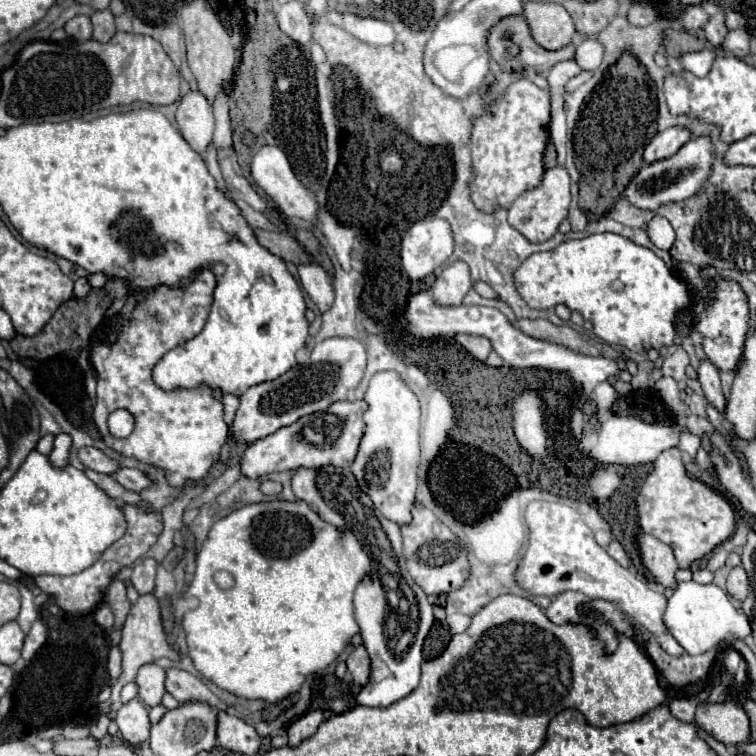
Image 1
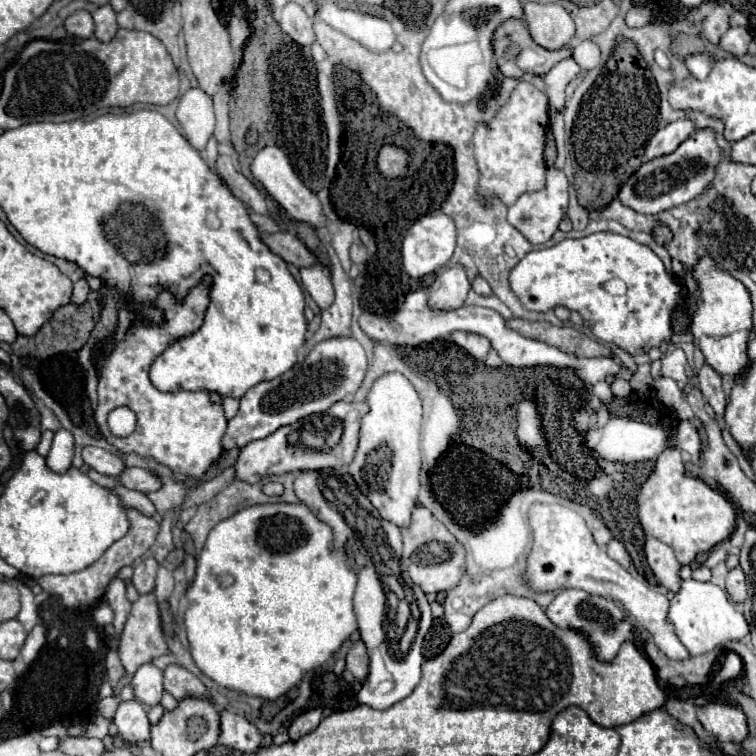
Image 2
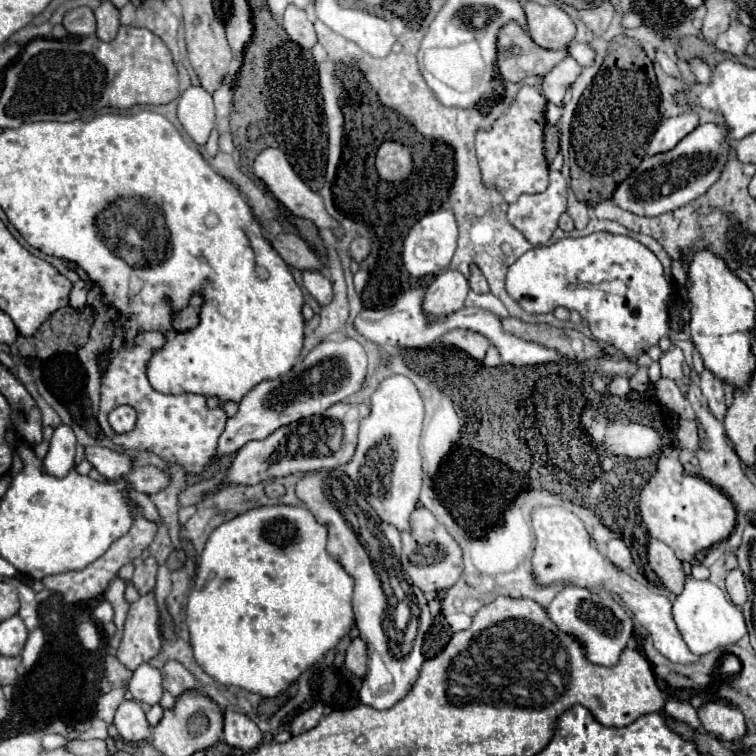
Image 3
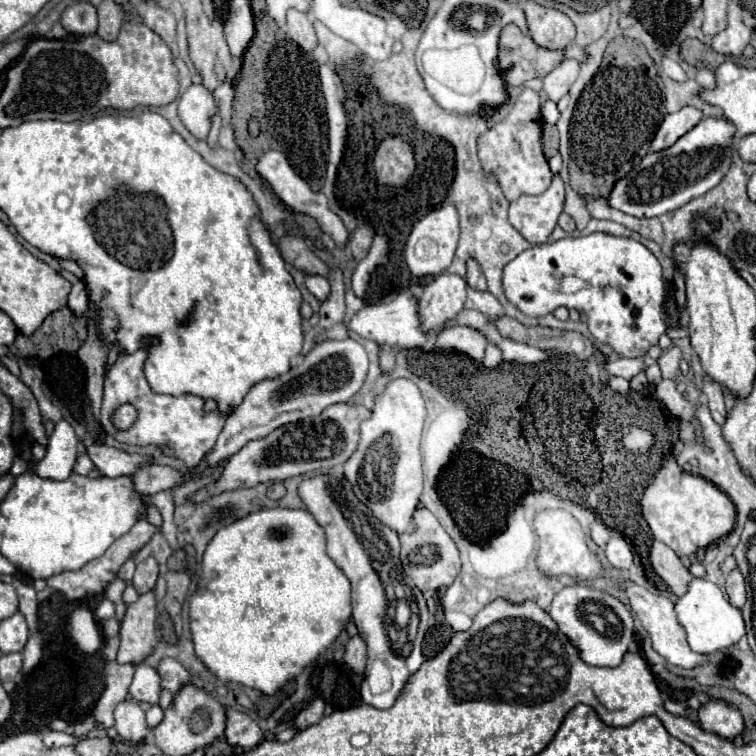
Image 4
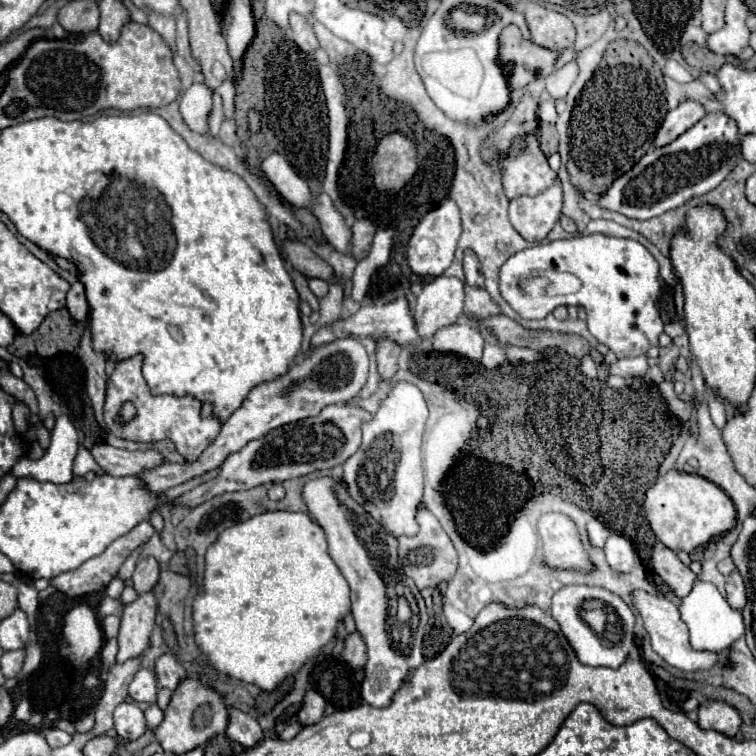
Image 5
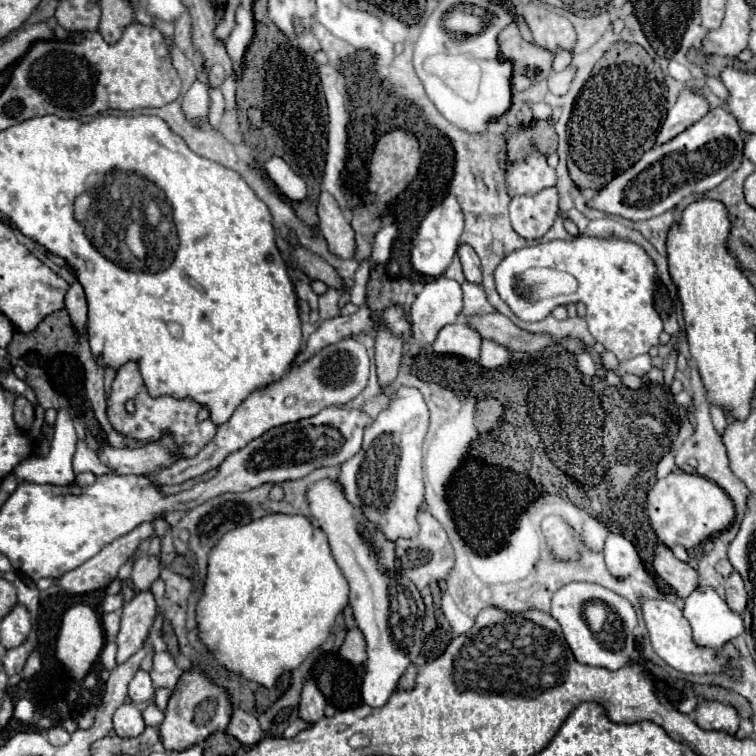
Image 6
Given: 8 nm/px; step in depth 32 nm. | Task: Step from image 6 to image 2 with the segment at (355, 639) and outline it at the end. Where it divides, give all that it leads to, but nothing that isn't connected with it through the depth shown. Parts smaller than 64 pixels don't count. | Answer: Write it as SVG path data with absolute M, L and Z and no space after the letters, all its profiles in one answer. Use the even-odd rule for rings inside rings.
M362 640L354 642L348 650L348 656L346 656L346 670L350 670L350 674L364 682L366 674L368 674L368 652L366 652L366 646Z

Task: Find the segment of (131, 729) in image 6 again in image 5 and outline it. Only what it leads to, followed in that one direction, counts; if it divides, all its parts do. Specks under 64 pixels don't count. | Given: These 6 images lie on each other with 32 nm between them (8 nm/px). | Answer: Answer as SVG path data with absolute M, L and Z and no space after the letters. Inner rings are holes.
M122 702L114 710L114 728L122 740L136 740L146 732L142 710L134 702Z

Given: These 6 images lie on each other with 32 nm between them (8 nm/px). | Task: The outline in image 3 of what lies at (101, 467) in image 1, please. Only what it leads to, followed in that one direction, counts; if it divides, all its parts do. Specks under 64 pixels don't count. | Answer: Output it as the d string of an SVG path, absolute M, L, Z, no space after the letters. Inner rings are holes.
M86 446L84 456L108 480L120 478L120 476L128 474L134 468L134 458L130 458L130 456L122 454L122 452L104 448L104 446Z

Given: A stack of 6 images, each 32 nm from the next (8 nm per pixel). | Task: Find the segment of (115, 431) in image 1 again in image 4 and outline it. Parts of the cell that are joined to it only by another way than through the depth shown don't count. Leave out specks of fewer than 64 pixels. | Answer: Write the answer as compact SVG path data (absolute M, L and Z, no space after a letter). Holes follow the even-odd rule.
M128 404L128 406L124 406L122 410L118 410L118 412L112 416L112 422L116 424L116 428L126 430L126 428L130 428L130 424L134 422L134 418L136 418L136 410ZM128 408L130 408L130 410L128 410Z

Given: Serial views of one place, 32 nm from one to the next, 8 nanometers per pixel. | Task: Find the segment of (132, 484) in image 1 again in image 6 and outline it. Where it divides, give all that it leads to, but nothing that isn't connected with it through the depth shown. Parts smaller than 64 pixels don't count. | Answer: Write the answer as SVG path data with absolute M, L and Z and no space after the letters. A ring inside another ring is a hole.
M344 338L336 344L330 344L330 346L322 348L316 356L312 356L308 362L290 368L288 374L280 382L270 384L264 390L252 392L236 408L232 418L218 428L216 436L196 456L180 458L170 468L158 470L158 472L150 474L148 478L154 484L180 484L188 478L208 472L210 468L218 468L228 454L244 448L250 440L262 436L270 428L298 422L302 418L310 418L310 416L318 414L320 410L324 410L328 406L346 404L346 402L354 400L366 388L368 372L370 372L370 358L368 358L368 352L360 340Z

